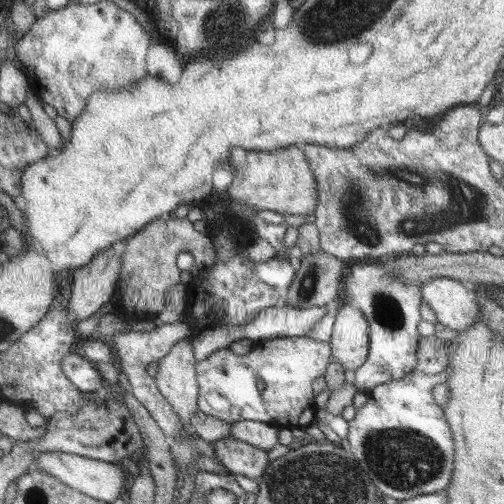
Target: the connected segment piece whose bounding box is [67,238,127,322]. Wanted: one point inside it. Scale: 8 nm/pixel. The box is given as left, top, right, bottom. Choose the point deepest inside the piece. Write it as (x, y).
(91, 286)

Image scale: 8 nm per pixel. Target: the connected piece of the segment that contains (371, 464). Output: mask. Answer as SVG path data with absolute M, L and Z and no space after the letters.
M447 370L433 376L409 372L401 380L375 386L373 390L365 392L367 402L361 408L357 408L355 418L349 420L349 434L345 440L347 450L359 462L359 466L367 472L367 476L379 490L381 498L391 496L397 502L405 502L419 494L439 494L445 490L447 484L451 484L453 460L455 460L451 430L447 426L443 410L435 404L435 398L431 394L431 390L437 384L443 384L445 380L447 380Z

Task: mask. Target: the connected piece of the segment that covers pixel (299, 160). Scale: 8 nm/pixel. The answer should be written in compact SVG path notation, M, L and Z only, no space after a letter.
M295 146L271 152L247 152L243 168L233 168L233 182L227 188L227 196L231 198L231 202L237 202L241 206L247 204L251 212L273 210L281 216L311 216L317 206L317 182L313 172L309 170L305 152Z

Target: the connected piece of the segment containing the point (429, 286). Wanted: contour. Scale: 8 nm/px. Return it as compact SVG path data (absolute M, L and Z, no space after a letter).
M431 278L429 282L423 282L421 286L421 302L427 302L427 306L435 312L437 322L451 328L453 332L459 330L467 330L471 328L477 318L479 318L479 308L481 308L481 300L475 294L475 290L471 290L469 286L463 286L457 280L449 280L449 278Z

